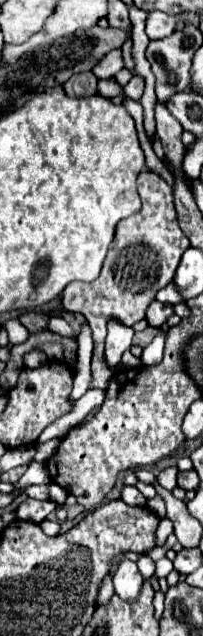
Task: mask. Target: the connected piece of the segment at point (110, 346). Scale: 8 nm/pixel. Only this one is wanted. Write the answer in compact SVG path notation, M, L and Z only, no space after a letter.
M110 322L110 330L108 330L108 338L106 338L106 350L104 350L106 364L110 368L120 364L124 350L128 350L132 346L132 336L134 336L132 328L120 326L120 322Z

